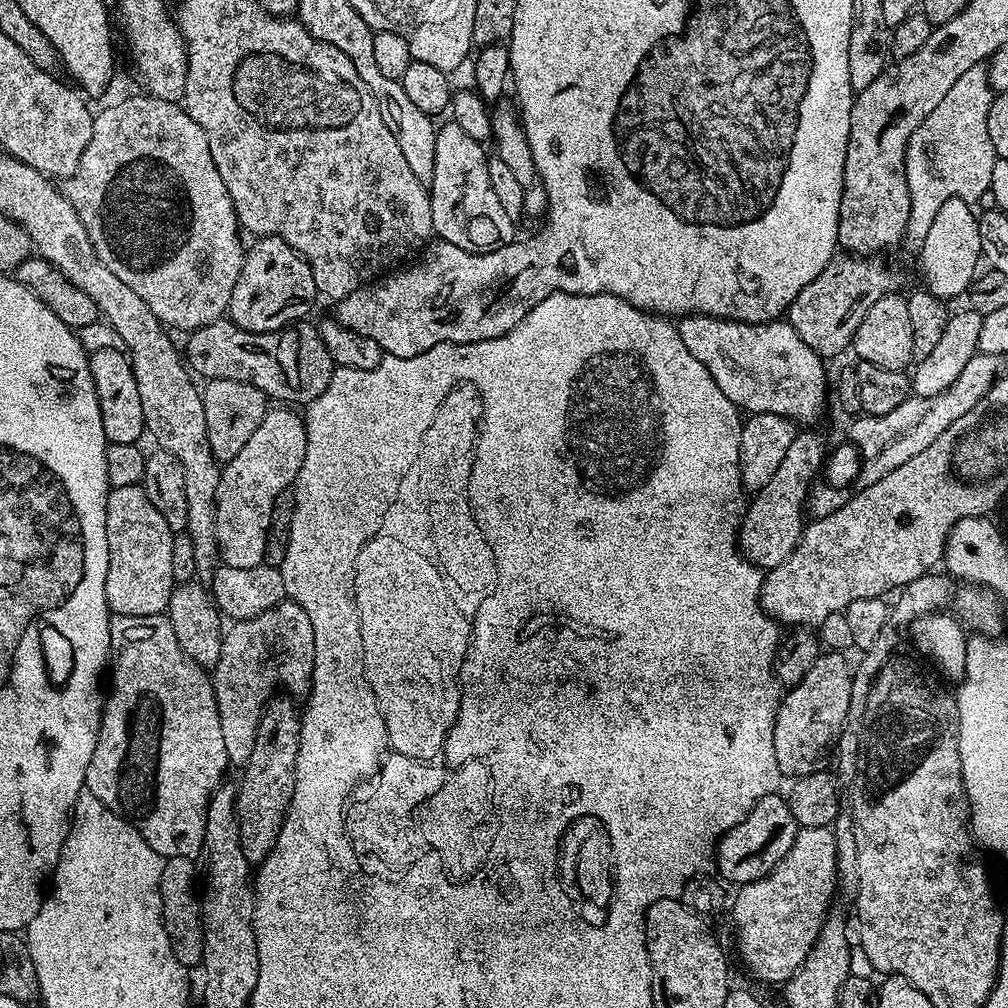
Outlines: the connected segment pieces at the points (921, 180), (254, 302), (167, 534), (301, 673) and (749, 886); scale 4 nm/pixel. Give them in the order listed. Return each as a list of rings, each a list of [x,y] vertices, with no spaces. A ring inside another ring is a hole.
[[[980,66],[970,68],[958,78],[958,82],[954,82],[954,86],[950,86],[950,90],[946,90],[946,98],[942,98],[942,102],[938,102],[938,106],[934,106],[934,110],[926,114],[924,121],[916,127],[908,140],[908,148],[904,152],[904,174],[910,192],[907,235],[913,236],[916,242],[926,238],[934,216],[947,199],[957,196],[972,206],[980,201],[982,194],[991,189],[994,166],[998,159],[988,130],[988,115],[993,99],[994,93],[988,85],[987,71]]]
[[[261,236],[247,245],[241,273],[234,284],[227,319],[247,332],[273,332],[299,321],[318,300],[310,266],[289,244],[277,236]]]
[[[140,484],[109,487],[105,504],[108,569],[104,594],[109,613],[118,616],[159,616],[167,613],[174,587],[171,548],[174,533],[158,514]]]
[[[281,602],[254,618],[238,620],[227,625],[222,642],[222,654],[210,679],[216,691],[218,722],[222,722],[222,743],[226,746],[229,765],[243,766],[250,758],[250,750],[254,750],[256,731],[260,725],[260,716],[264,712],[265,704],[274,696],[272,684],[311,681],[313,658],[314,626],[310,626],[310,618],[306,618],[306,610],[302,610],[302,606],[297,604]]]
[[[800,828],[792,845],[774,866],[772,872],[757,880],[739,885],[736,897],[731,897],[732,928],[736,931],[736,948],[740,951],[740,960],[760,980],[768,984],[783,985],[804,964],[806,954],[814,946],[818,934],[826,919],[824,907],[828,904],[828,895],[836,888],[836,843],[833,831],[827,828]]]

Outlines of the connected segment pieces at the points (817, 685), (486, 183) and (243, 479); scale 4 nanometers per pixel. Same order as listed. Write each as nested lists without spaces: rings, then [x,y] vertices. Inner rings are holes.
[[[825,651],[814,662],[814,666],[810,666],[810,670],[806,674],[806,678],[802,678],[802,682],[798,682],[783,693],[780,709],[776,712],[776,721],[774,722],[774,758],[778,758],[778,766],[785,777],[796,778],[807,773],[815,765],[812,763],[828,747],[831,749],[837,743],[850,707],[853,665],[850,662],[848,664],[848,658],[847,655],[839,652]]]
[[[451,122],[439,125],[434,146],[434,178],[430,185],[432,230],[439,239],[462,246],[467,252],[493,252],[503,244],[513,243],[517,235],[517,225],[507,216],[506,210],[502,210],[502,202],[498,202],[498,194],[494,194],[494,186],[490,184],[490,156],[484,153],[484,148],[481,141],[470,138],[470,134],[465,134],[458,125]]]
[[[276,406],[250,434],[246,446],[221,467],[216,491],[216,551],[224,564],[249,568],[264,563],[274,498],[295,485],[302,458],[306,458],[303,415],[291,407]]]

